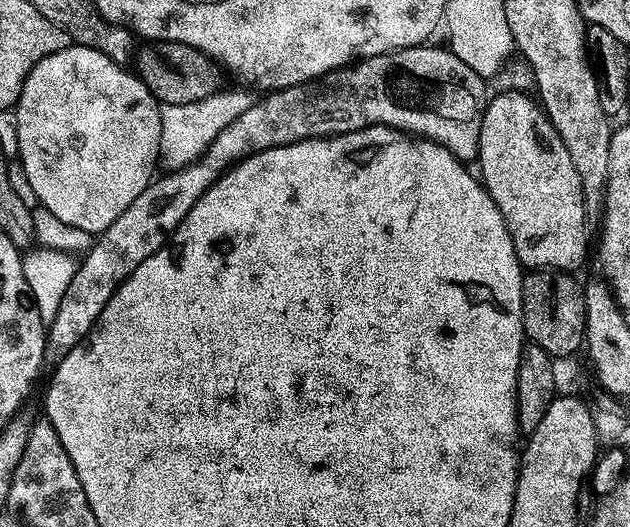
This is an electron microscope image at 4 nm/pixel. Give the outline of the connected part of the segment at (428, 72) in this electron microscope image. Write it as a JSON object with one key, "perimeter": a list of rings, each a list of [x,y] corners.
{"perimeter":[[[432,44],[416,45],[410,49],[400,49],[394,53],[384,53],[374,57],[363,57],[360,61],[332,69],[312,81],[304,81],[302,85],[274,89],[266,92],[262,99],[254,100],[243,115],[227,127],[223,127],[196,160],[184,165],[182,169],[166,172],[165,177],[158,176],[149,182],[149,186],[92,242],[87,252],[82,256],[74,271],[74,278],[63,294],[63,301],[45,331],[45,359],[50,366],[59,362],[88,338],[89,332],[97,324],[103,307],[107,307],[107,299],[124,283],[131,271],[143,263],[155,251],[164,247],[167,235],[172,234],[178,223],[185,218],[187,211],[195,207],[195,203],[209,190],[213,184],[225,174],[226,169],[232,169],[237,162],[252,153],[267,151],[271,147],[283,147],[296,141],[306,141],[312,137],[335,137],[339,133],[350,133],[366,129],[372,125],[386,125],[388,129],[399,129],[402,133],[416,135],[426,141],[434,141],[436,145],[447,147],[451,155],[455,155],[466,163],[476,162],[479,151],[479,127],[483,123],[483,111],[487,104],[485,93],[486,78],[457,58],[448,47],[432,49]]]}

